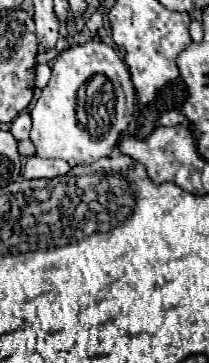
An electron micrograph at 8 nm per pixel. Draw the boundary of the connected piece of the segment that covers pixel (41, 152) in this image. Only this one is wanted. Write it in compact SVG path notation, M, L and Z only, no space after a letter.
M88 41L62 51L54 59L52 79L30 111L30 139L36 147L36 157L58 157L72 167L108 157L130 123L120 73L126 73L126 63L116 49L100 41Z

